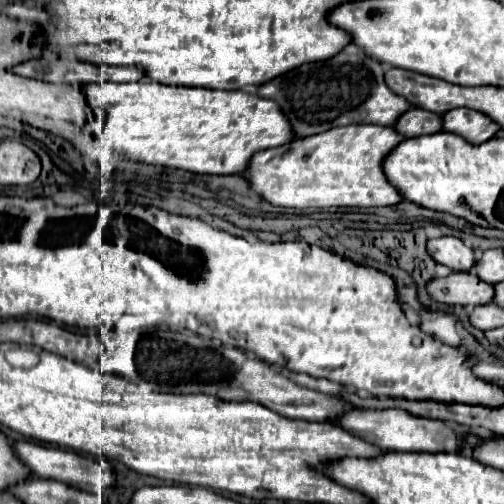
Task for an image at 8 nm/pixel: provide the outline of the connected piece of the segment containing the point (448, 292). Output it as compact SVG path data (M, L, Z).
M453 272L445 278L433 278L429 282L429 294L435 302L441 304L479 306L491 302L493 286L479 280L473 272Z

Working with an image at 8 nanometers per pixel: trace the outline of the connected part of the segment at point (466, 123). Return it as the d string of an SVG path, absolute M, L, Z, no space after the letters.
M455 108L443 114L443 130L459 134L471 144L481 144L493 138L499 126L483 112L471 108Z

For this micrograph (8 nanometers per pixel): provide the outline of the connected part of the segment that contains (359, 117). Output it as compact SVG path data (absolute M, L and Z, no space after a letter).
M339 52L329 60L303 64L257 86L257 94L279 104L281 112L291 122L295 136L311 136L347 124L391 126L405 110L411 108L411 104L407 104L405 98L393 94L385 86L383 70L385 68L381 66L381 62L365 54L361 54L359 60L359 54Z

